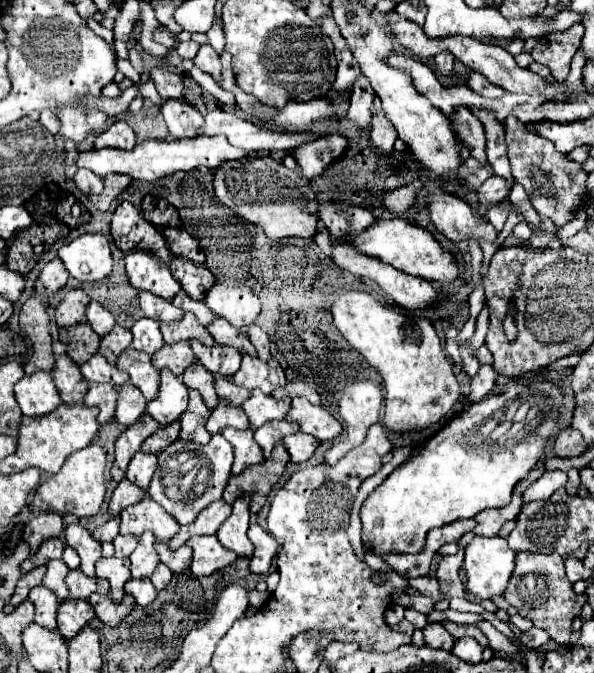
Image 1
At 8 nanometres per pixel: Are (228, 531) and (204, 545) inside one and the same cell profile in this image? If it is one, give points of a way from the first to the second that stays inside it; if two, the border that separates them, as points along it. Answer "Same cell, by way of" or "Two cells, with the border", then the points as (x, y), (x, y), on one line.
Two cells, with the border (216, 534), (219, 542), (229, 548), (229, 550), (233, 550), (238, 557)

